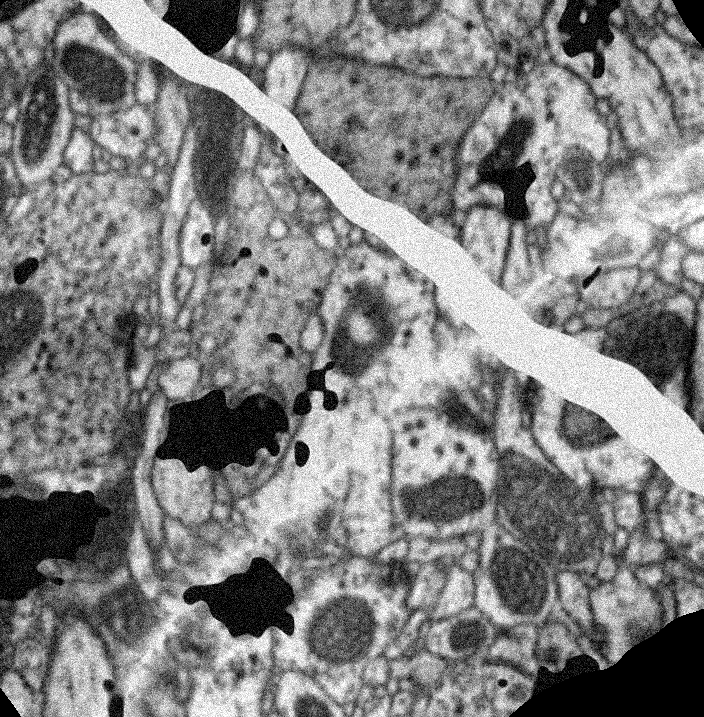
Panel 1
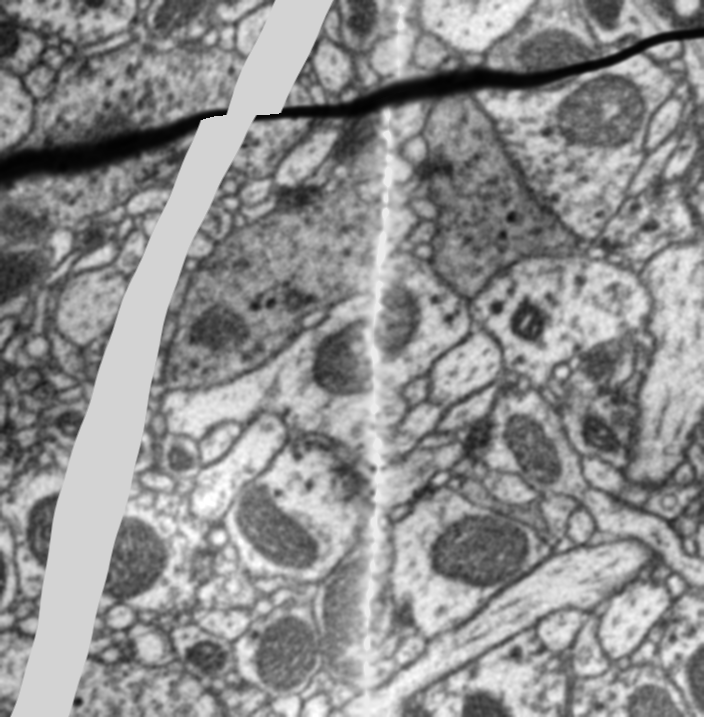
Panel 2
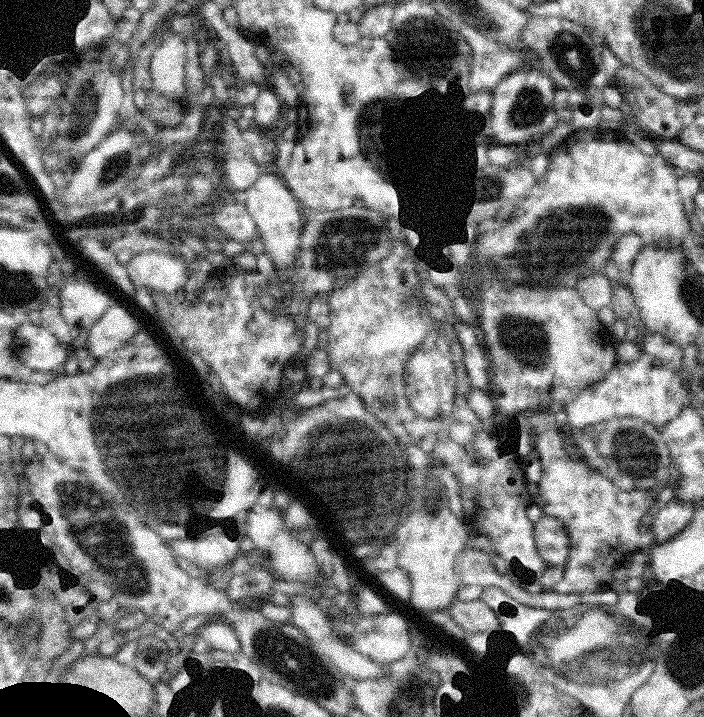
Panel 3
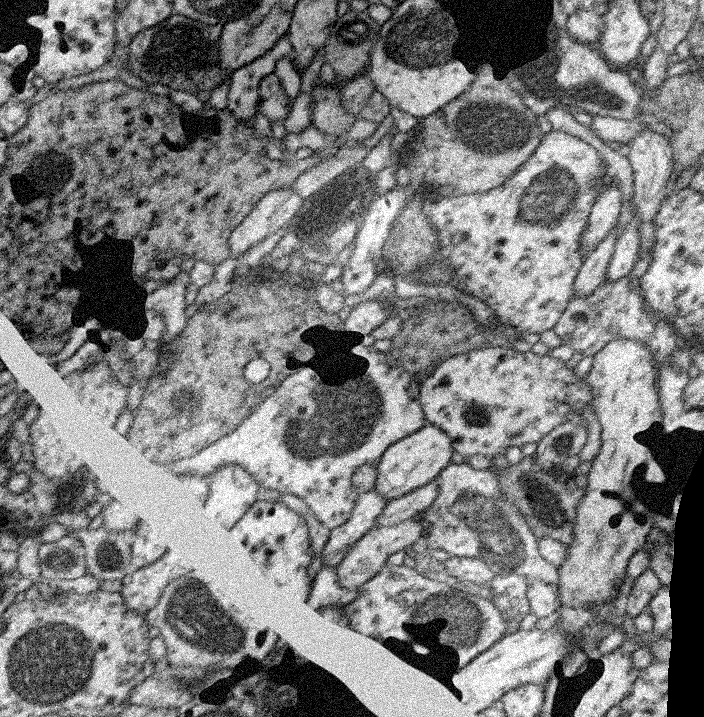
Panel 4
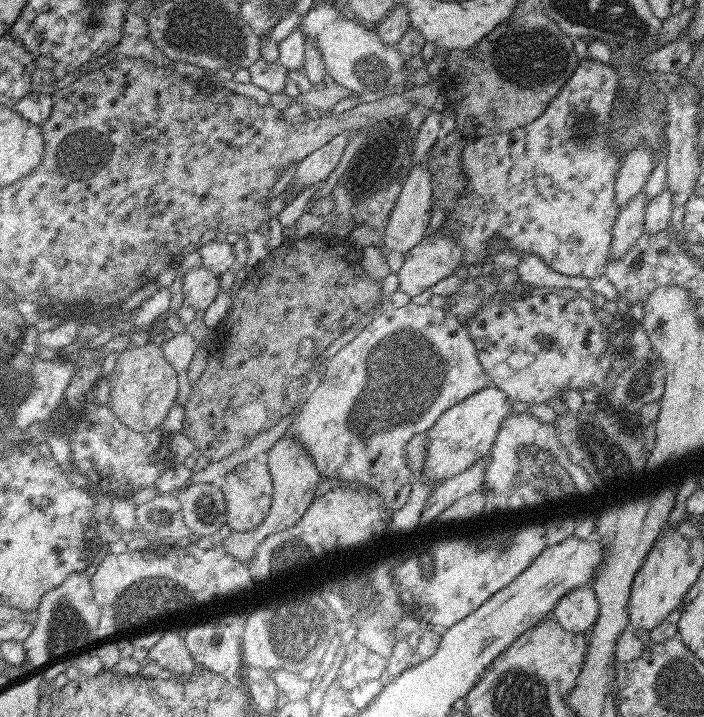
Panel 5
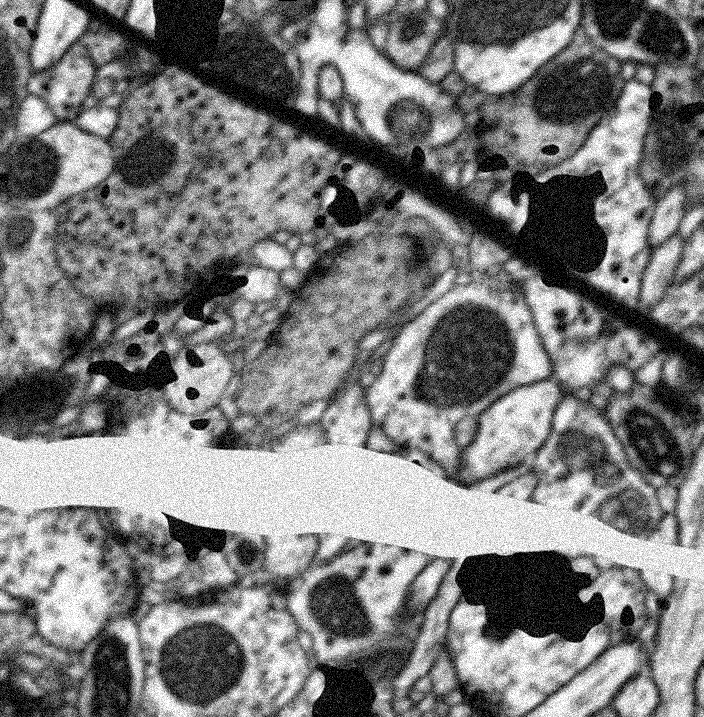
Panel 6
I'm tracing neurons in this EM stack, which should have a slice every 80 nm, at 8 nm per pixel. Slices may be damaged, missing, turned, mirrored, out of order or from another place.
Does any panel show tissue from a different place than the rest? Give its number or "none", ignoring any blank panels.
3

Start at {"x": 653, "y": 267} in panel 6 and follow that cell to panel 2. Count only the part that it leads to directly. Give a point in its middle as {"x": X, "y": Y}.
{"x": 651, "y": 173}

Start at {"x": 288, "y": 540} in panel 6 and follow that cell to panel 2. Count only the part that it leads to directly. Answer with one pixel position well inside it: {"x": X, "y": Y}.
{"x": 222, "y": 441}

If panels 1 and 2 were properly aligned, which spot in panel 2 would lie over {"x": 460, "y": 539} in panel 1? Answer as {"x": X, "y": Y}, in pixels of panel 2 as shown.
{"x": 271, "y": 581}

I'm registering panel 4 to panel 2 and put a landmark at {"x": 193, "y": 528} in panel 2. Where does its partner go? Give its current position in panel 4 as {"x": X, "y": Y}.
{"x": 122, "y": 629}

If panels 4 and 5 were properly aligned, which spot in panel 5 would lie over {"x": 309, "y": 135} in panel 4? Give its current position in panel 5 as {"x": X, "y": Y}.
{"x": 342, "y": 91}

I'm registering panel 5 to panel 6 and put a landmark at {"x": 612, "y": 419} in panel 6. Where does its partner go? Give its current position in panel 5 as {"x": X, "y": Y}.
{"x": 555, "y": 424}

